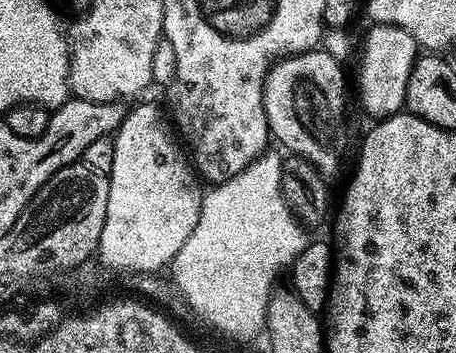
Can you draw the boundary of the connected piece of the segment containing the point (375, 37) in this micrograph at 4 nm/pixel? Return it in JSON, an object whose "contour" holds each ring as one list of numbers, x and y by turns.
{"contour":[[374,23,371,26,371,31,367,33,366,40,361,40,360,43,360,54,357,56,358,59,358,95,356,91,356,99,362,102,362,107,367,111,368,114,371,115,371,120,377,121,379,119,386,119,390,115,399,114,405,108,406,105,406,94,408,93,408,77,412,77,412,69,414,68,414,62,417,61,418,56,420,54,420,48,418,43,412,37,412,33,408,33,404,29,400,29,396,25,384,25,383,23]]}

